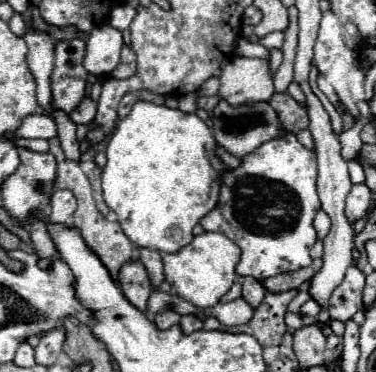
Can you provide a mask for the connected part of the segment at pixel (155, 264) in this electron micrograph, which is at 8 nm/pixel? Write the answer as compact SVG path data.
M142 249L140 251L140 263L146 267L150 281L152 281L152 289L158 289L160 283L164 281L164 269L162 269L162 257L158 251L152 249Z

